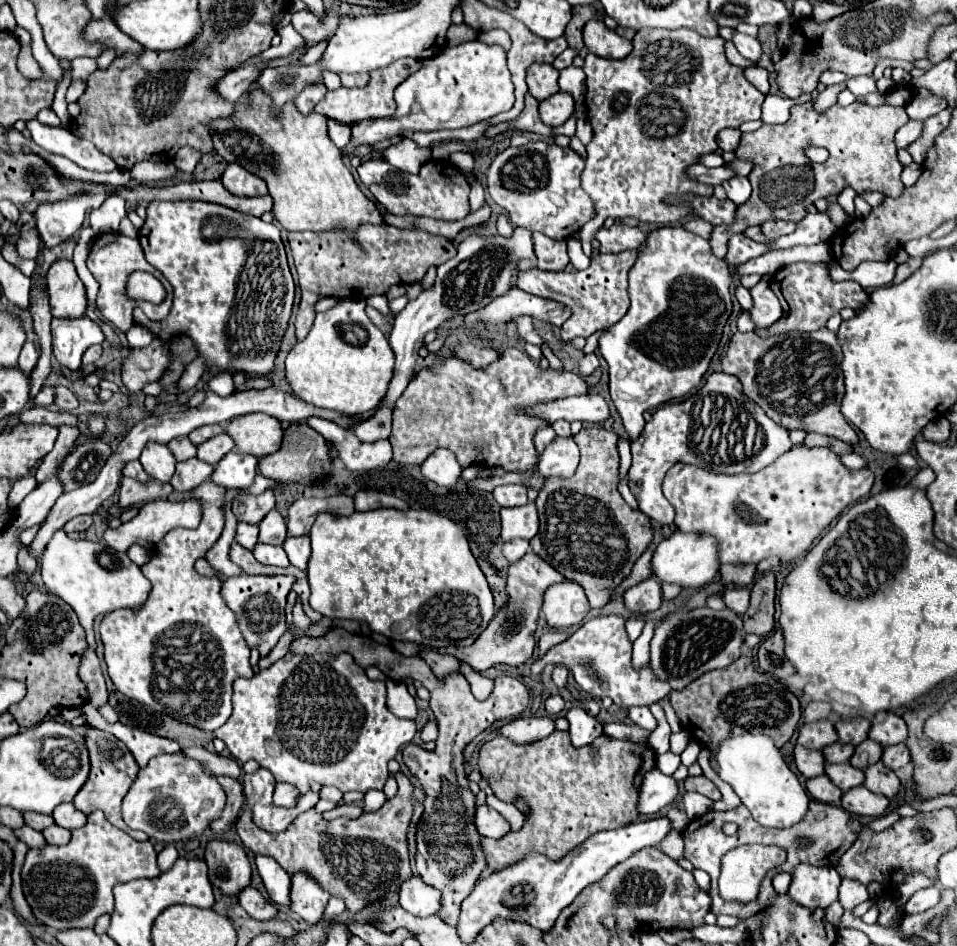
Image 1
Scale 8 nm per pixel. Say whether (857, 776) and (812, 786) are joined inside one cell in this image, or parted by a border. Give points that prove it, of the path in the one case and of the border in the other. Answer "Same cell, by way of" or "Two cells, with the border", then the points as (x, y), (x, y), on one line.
Two cells, with the border (824, 773), (831, 779), (831, 782), (833, 782), (833, 784), (835, 784), (835, 786), (837, 786), (839, 790), (841, 790), (842, 793)

